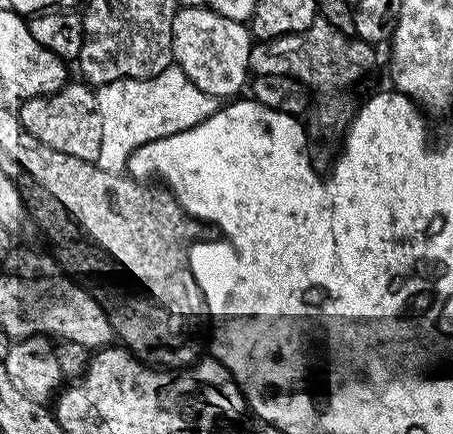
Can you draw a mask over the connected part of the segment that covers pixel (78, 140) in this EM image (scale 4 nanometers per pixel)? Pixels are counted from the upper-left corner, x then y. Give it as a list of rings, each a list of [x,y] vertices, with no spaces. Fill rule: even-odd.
[[[80,80],[69,81],[67,86],[53,94],[23,99],[18,113],[26,132],[30,132],[34,140],[46,144],[46,148],[66,152],[66,156],[78,156],[78,160],[95,162],[102,148],[102,116],[98,112],[96,90],[91,85]]]

